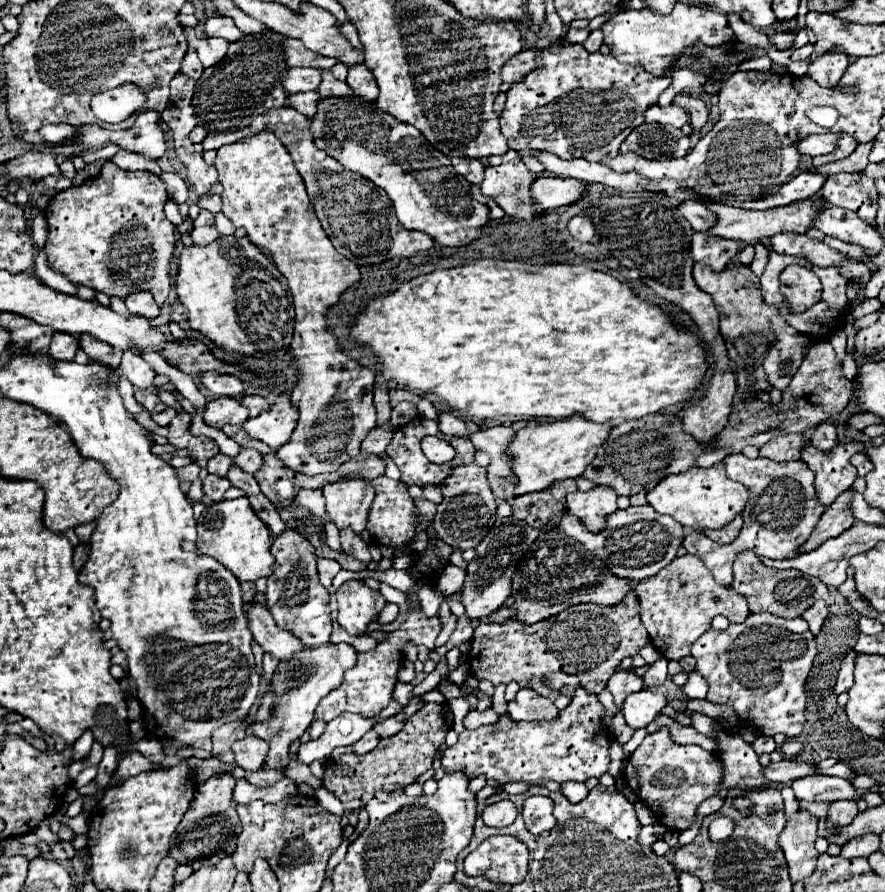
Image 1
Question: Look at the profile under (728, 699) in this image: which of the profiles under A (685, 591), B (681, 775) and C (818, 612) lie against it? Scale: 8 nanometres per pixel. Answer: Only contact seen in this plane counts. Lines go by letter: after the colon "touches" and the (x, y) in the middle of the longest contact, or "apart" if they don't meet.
A: touches (696, 640)
B: apart
C: touches (808, 626)

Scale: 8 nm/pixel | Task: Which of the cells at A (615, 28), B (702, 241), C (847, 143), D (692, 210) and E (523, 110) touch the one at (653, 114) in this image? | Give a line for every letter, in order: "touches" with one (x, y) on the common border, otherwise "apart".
A: apart
B: apart
C: apart
D: apart
E: touches (646, 110)

